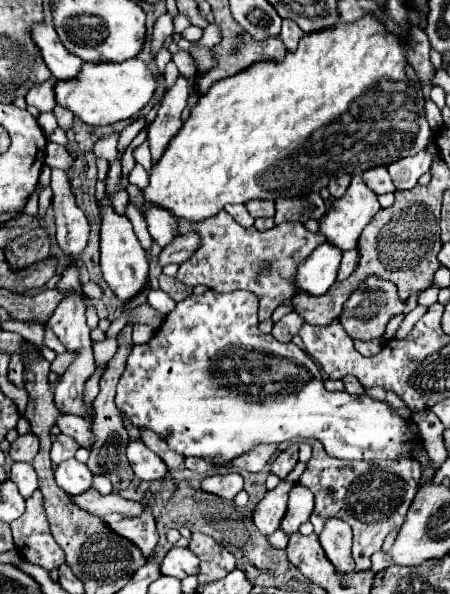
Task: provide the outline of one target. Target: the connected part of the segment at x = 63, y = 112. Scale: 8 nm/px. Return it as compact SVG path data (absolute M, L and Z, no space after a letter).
M55 105L53 113L55 113L55 117L57 117L57 121L59 121L59 127L61 127L61 129L69 129L69 127L73 125L73 113L71 113L71 111L67 111L65 107Z

